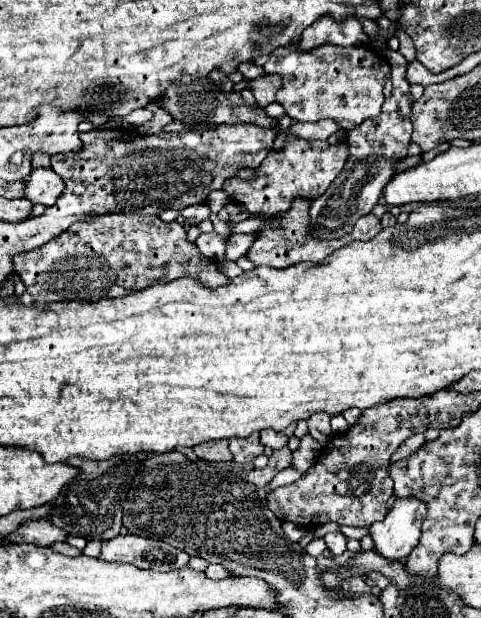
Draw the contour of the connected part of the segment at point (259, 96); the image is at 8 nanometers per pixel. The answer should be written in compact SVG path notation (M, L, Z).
M264 74L260 78L250 80L248 90L254 94L260 106L268 106L274 102L274 92L280 90L280 84L282 84L282 78L278 74Z

